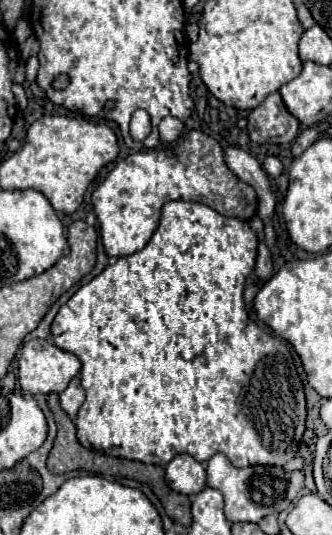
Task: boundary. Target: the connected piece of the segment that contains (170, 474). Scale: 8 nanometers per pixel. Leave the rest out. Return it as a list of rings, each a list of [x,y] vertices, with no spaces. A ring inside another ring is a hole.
[[[175,455],[165,467],[165,481],[183,495],[195,495],[205,487],[205,467],[191,455]]]

